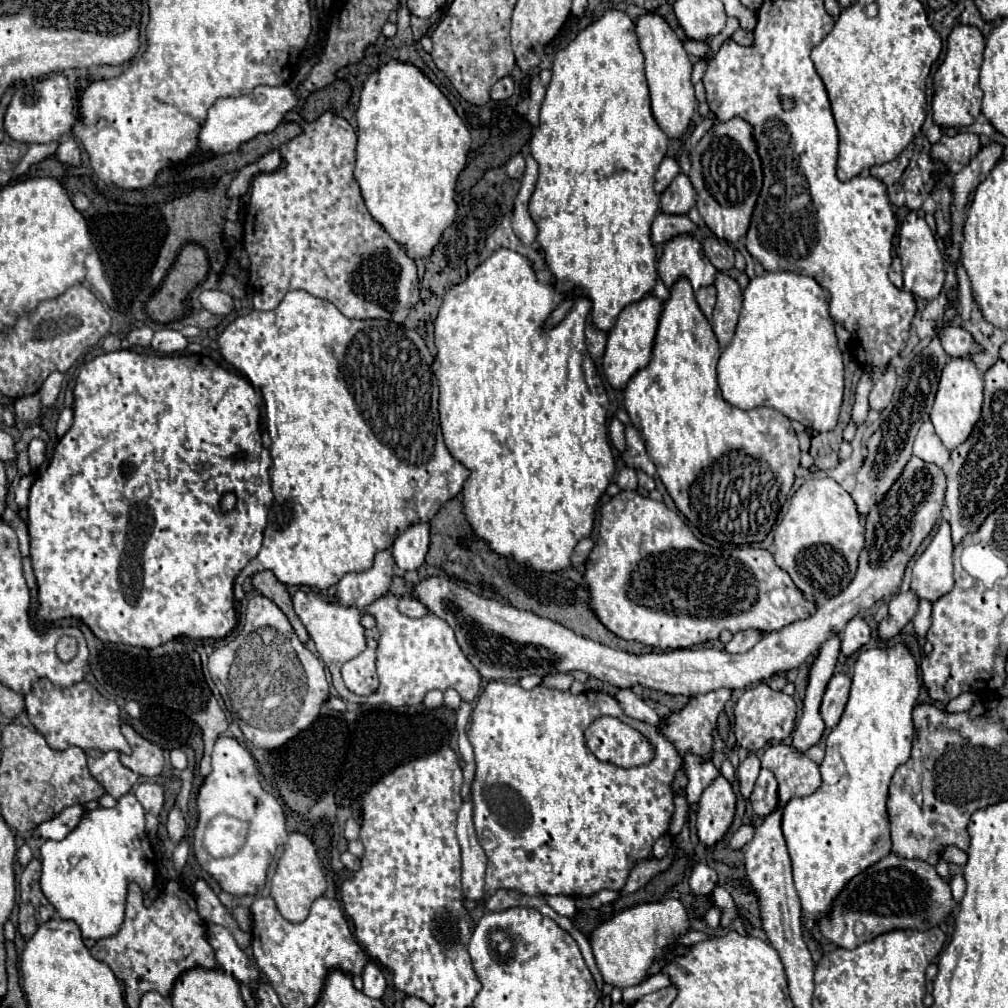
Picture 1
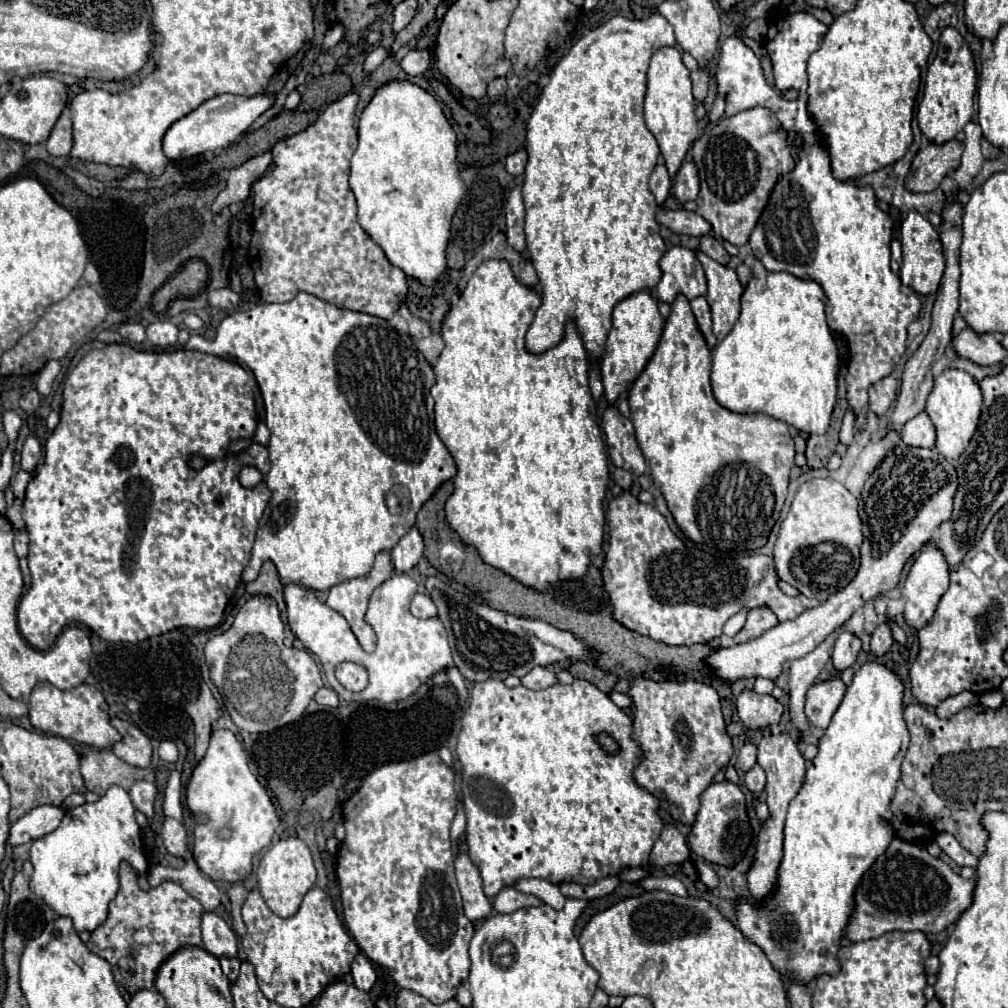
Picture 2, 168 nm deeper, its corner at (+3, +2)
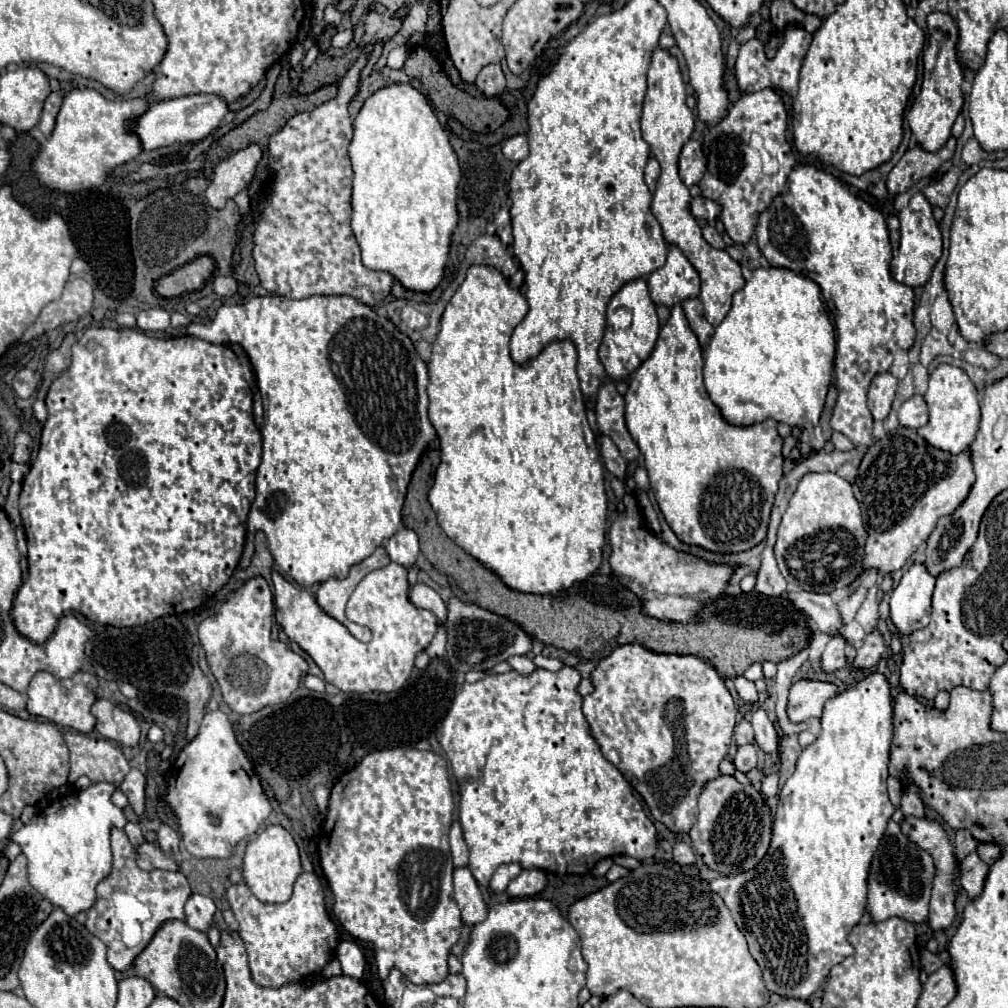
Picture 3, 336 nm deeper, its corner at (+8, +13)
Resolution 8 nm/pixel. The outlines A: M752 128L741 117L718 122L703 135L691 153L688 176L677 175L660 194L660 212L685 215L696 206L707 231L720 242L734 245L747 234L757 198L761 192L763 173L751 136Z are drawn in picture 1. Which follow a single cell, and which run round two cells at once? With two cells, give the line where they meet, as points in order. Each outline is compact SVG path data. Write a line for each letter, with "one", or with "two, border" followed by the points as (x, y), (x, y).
A: two, border (688, 175), (696, 193), (696, 205)

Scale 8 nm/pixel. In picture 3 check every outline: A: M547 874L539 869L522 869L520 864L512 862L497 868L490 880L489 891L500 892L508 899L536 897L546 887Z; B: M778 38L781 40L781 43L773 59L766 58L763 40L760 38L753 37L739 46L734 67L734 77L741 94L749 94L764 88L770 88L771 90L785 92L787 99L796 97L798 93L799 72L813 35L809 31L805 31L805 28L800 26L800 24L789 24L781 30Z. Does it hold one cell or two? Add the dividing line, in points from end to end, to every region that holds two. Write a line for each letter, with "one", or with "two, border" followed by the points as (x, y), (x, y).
A: two, border (522, 869), (505, 887), (504, 893)
B: one

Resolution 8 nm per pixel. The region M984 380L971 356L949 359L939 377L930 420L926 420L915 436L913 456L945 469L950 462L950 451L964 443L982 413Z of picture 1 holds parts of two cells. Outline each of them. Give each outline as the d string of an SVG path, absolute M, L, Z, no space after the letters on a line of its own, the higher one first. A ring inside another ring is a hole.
M971 356L949 359L939 377L930 413L930 421L949 452L969 438L981 416L983 401L984 380Z
M926 420L915 436L913 456L945 469L950 462L950 452L937 435L930 420Z

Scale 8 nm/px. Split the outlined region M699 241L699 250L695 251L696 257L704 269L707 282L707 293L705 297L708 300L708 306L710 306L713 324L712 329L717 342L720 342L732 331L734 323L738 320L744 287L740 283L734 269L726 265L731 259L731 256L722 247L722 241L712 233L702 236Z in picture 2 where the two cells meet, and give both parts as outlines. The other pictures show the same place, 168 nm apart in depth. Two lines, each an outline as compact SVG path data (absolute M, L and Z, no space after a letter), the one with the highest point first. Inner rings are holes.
M714 234L704 235L699 241L699 251L706 253L706 255L709 255L714 261L726 265L731 259L731 256L728 255L726 249L722 247L722 241L718 239L718 237L715 237Z
M696 250L695 252L706 277L705 297L710 306L712 329L717 342L720 342L732 331L734 323L738 320L744 287L734 269L714 261L702 251Z

